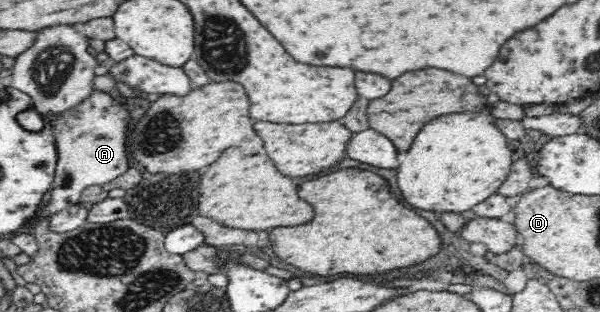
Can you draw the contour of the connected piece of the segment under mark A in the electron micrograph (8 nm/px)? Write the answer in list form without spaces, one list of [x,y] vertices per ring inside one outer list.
[[[94,90],[74,110],[66,111],[51,122],[58,151],[55,177],[51,183],[51,198],[31,221],[27,221],[23,230],[27,232],[33,231],[55,212],[79,203],[82,191],[89,186],[102,186],[129,169],[129,156],[125,151],[129,113],[125,106],[109,94]]]

